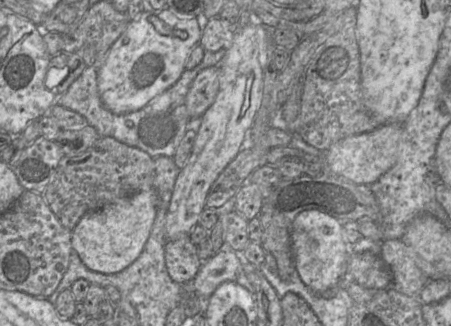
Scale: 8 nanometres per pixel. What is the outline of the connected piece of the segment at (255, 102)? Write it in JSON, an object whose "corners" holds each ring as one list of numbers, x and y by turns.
{"corners":[[248,24,238,28,230,47,220,62,220,85,212,105,199,120,191,155,177,176,165,218,166,240,188,235,206,208,210,186,223,169,243,149,245,132,249,129,261,106,263,71,259,54,268,47,268,28,262,24]]}

